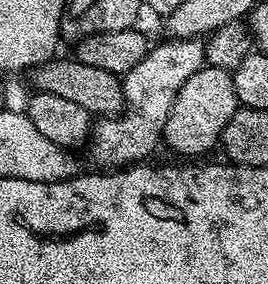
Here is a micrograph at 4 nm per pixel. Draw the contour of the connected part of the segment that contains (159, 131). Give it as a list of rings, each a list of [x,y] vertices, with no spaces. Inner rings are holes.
[[[200,38],[196,39],[174,39],[169,43],[161,43],[154,46],[147,53],[147,57],[135,65],[123,77],[125,89],[125,110],[116,117],[105,117],[92,128],[91,146],[93,145],[93,159],[101,169],[124,169],[130,165],[137,165],[142,162],[144,155],[149,155],[163,143],[167,117],[171,113],[171,107],[179,89],[189,80],[196,71],[206,66],[205,43]]]

